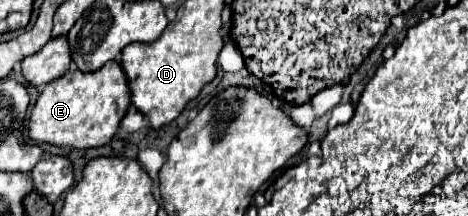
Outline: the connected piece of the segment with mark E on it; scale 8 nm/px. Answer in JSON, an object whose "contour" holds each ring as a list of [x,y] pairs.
{"contour":[[[110,61],[98,71],[68,71],[60,79],[50,81],[40,93],[30,115],[28,133],[34,141],[52,143],[58,147],[100,147],[114,137],[128,107],[130,89],[126,87],[126,73],[118,61]]]}

